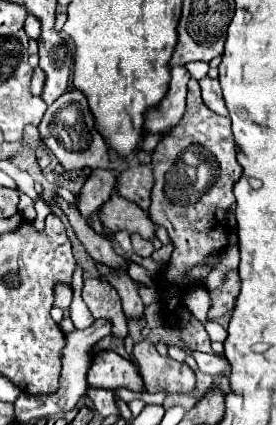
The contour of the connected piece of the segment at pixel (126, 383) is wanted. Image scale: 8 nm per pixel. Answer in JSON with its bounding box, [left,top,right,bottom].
[89,351,145,393]

